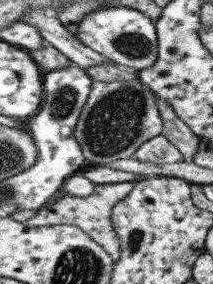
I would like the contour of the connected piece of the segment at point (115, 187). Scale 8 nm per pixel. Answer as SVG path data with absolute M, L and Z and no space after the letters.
M113 183L96 185L89 197L72 197L59 195L52 203L37 212L35 217L25 221L25 225L39 227L50 225L75 225L81 231L96 241L115 260L121 253L121 240L113 227L112 212L119 201L125 200L129 192L134 188L134 183Z

